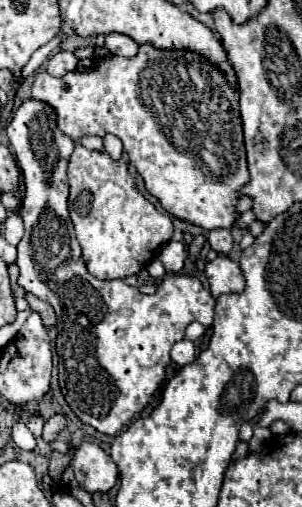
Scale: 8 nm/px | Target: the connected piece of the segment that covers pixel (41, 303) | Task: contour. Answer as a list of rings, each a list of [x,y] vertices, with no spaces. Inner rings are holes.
[[[27,294],[25,298],[27,298],[31,310],[35,310],[35,312],[39,312],[39,314],[43,316],[45,326],[47,326],[47,328],[55,328],[55,324],[57,324],[57,316],[55,316],[55,310],[51,308],[51,304],[47,304],[45,300],[39,300],[39,298],[31,296],[31,294]]]

